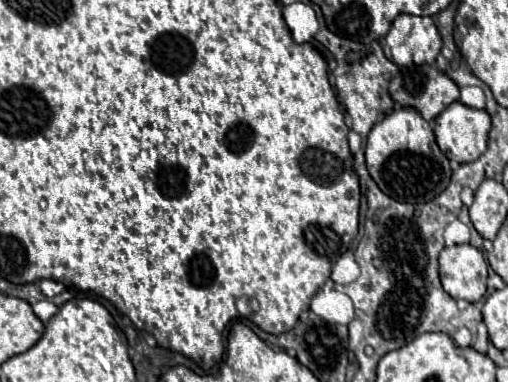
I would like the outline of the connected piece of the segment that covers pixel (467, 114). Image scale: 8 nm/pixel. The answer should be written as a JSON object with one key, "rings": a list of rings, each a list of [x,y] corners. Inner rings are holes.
{"rings":[[[460,101],[448,105],[436,119],[434,119],[434,135],[440,151],[456,163],[472,163],[486,151],[490,131],[490,115],[484,109],[472,109],[462,105]]]}

